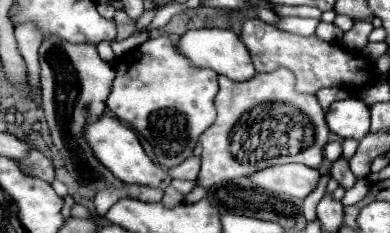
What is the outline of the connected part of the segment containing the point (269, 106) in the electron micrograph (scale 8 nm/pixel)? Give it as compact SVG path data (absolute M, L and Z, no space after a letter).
M278 68L268 74L256 74L248 82L234 82L230 78L220 76L220 90L216 94L216 120L214 124L200 136L202 144L202 170L196 180L198 186L210 188L212 184L220 184L224 180L234 180L240 176L252 176L258 170L300 162L310 168L320 168L323 152L330 130L324 120L324 110L318 104L316 96L296 94L294 90L294 76L286 68Z

